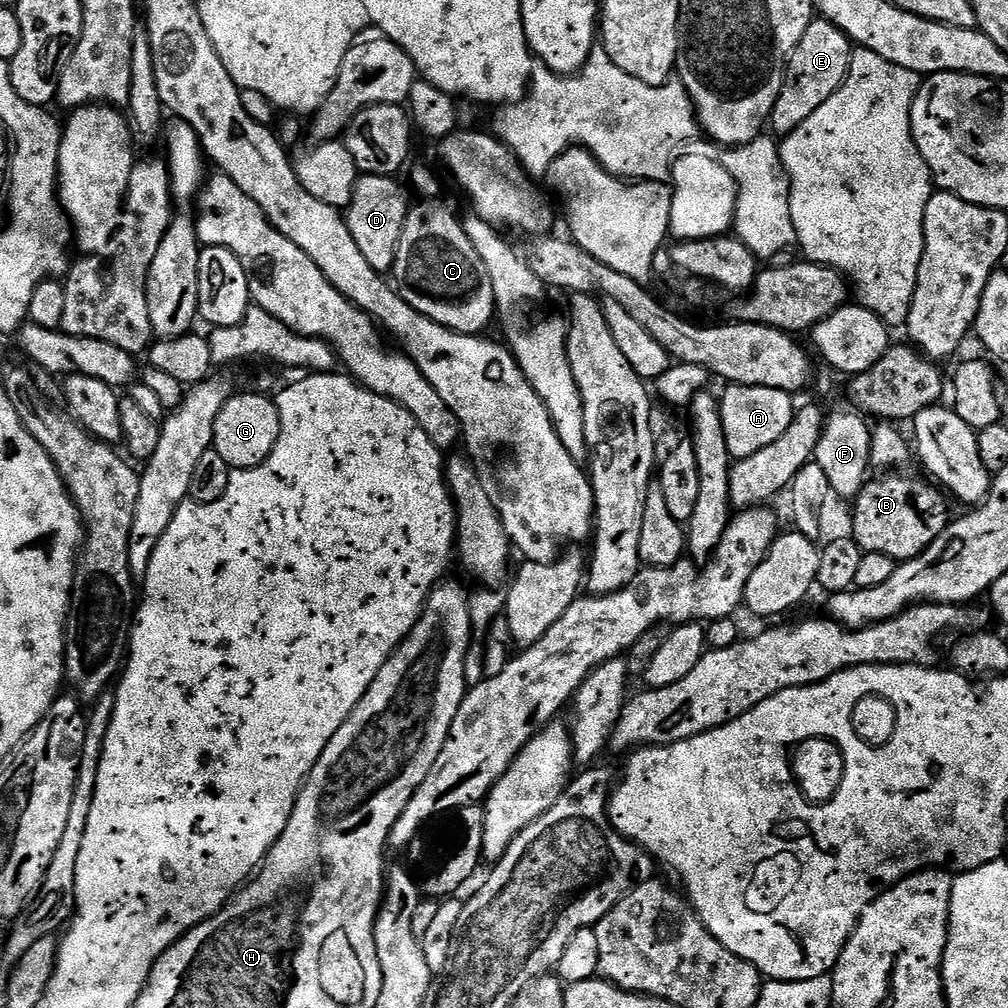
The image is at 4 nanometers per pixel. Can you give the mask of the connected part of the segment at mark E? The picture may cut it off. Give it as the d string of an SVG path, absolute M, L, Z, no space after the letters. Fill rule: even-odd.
M823 18L813 19L806 34L802 34L802 42L793 50L788 58L788 67L784 69L784 85L780 87L778 102L774 102L774 110L770 121L770 128L777 137L783 138L790 135L848 76L848 67L852 57L854 45L847 34L836 28L830 21Z

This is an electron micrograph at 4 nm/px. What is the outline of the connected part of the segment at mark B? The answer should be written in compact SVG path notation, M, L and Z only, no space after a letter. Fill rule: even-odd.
M884 474L881 480L872 478L865 483L854 500L856 509L852 512L850 535L865 552L886 554L894 561L903 562L926 551L950 523L950 515L945 493L935 483L916 476L892 475L896 474Z

